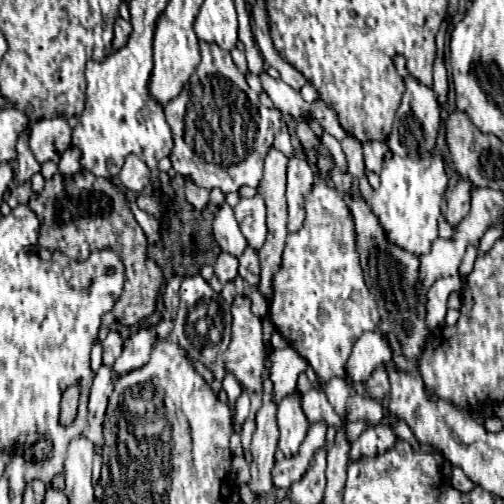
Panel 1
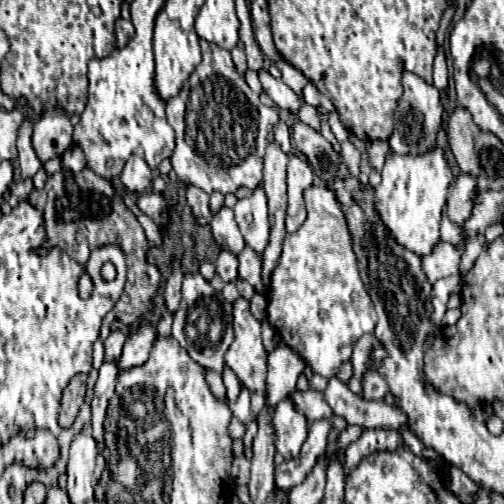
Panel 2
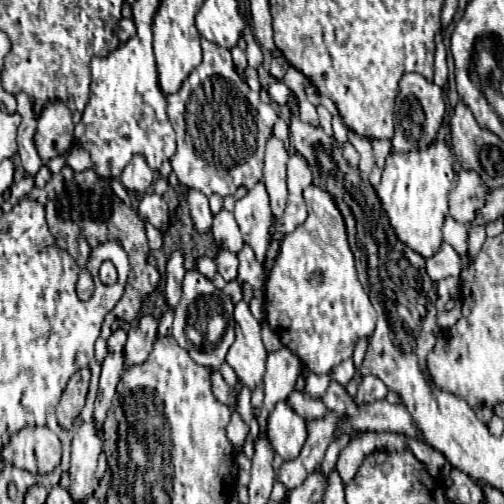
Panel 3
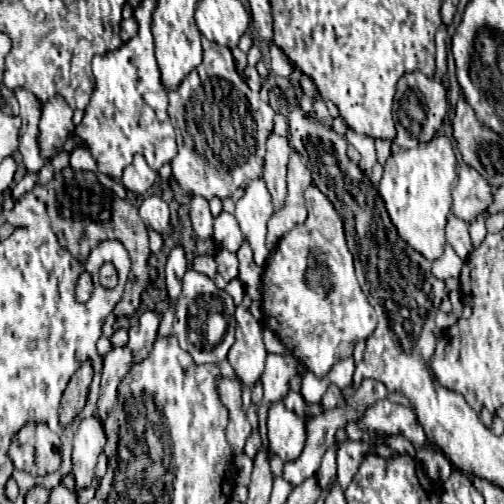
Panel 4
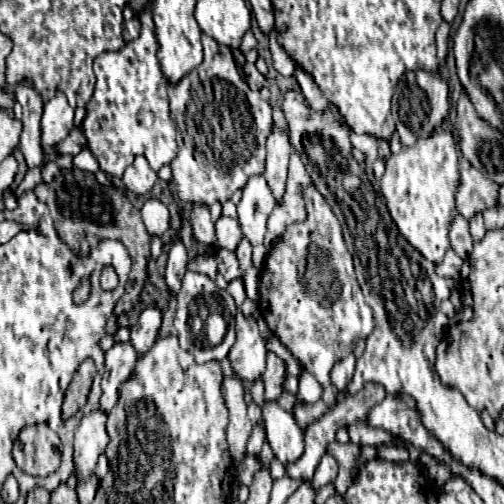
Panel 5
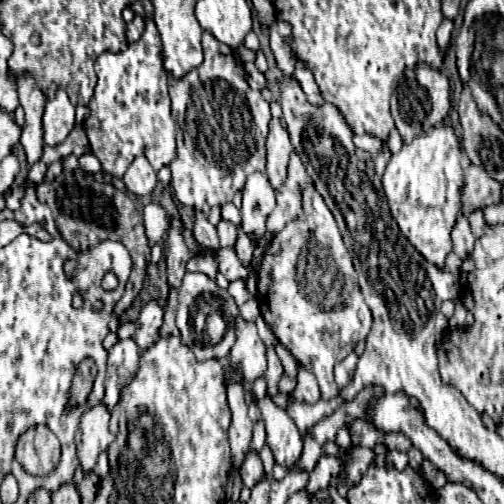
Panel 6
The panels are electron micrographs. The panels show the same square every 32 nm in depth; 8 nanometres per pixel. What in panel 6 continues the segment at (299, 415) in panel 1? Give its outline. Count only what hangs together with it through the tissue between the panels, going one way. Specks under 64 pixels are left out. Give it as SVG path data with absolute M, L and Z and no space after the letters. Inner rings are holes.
M270 398L258 402L262 410L262 420L266 424L268 446L272 448L274 460L286 468L294 466L302 452L302 434L298 432L294 420L286 410L278 408Z

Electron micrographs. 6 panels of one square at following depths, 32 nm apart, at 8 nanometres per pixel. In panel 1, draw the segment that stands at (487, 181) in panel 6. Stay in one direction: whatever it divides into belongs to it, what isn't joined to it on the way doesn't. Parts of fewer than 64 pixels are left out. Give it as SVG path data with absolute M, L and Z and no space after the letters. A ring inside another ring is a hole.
M460 178L458 184L454 186L454 190L448 192L450 202L446 204L444 216L446 216L446 222L450 226L456 226L468 214L468 210L470 210L470 190L472 190L472 184L468 180Z

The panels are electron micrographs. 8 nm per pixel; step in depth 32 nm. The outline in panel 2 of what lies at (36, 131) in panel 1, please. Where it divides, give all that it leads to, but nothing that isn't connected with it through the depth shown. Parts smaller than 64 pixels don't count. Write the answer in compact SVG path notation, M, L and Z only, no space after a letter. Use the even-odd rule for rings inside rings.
M56 108L46 112L36 124L32 132L32 148L40 162L48 162L50 158L60 158L64 150L72 146L72 124L64 110Z

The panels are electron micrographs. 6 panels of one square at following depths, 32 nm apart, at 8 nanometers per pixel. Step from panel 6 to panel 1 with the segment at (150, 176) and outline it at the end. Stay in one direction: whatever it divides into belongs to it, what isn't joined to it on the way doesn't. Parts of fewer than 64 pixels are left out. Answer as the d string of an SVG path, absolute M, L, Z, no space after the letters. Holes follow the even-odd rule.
M126 156L124 168L120 170L120 182L132 192L144 192L150 188L150 168L138 156Z

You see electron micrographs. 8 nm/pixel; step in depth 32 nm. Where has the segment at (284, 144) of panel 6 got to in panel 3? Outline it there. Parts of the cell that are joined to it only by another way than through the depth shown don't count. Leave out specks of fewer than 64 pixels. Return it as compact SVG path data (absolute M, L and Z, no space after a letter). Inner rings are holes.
M278 138L268 140L266 144L266 160L264 160L264 186L270 196L272 218L278 220L286 208L286 162L288 152Z

